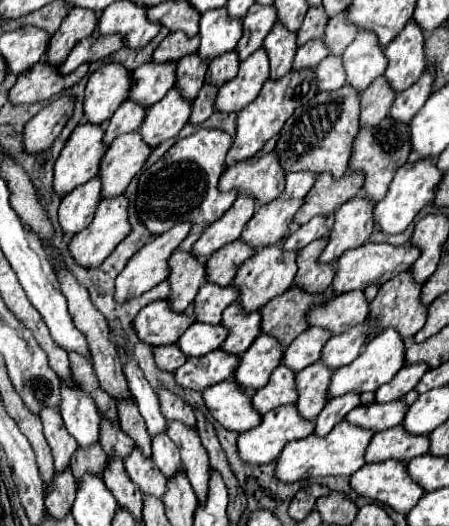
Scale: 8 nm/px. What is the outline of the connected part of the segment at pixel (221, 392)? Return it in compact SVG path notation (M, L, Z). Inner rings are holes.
M233 380L205 388L203 400L211 416L227 430L245 432L261 422L261 416L251 406L251 398Z

